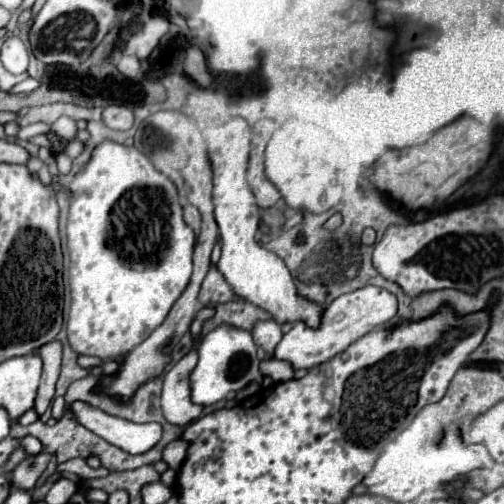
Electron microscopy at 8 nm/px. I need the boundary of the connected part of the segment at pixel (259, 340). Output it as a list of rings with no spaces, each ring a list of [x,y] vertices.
[[[268,319],[268,321],[258,321],[254,325],[252,337],[254,337],[254,343],[258,347],[258,357],[272,359],[274,347],[278,345],[278,339],[282,339],[282,331],[274,319]]]

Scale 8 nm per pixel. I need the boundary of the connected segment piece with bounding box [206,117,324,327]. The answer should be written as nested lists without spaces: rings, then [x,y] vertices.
[[[232,117],[222,125],[210,127],[206,141],[208,141],[208,157],[214,171],[214,191],[212,191],[214,217],[218,229],[222,229],[220,231],[222,255],[220,261],[216,263],[218,271],[224,275],[226,283],[236,291],[238,297],[266,309],[280,325],[302,319],[310,327],[318,327],[324,307],[300,297],[296,293],[296,285],[284,261],[276,253],[256,243],[260,213],[256,199],[248,187],[248,153],[252,141],[250,125],[242,117]]]

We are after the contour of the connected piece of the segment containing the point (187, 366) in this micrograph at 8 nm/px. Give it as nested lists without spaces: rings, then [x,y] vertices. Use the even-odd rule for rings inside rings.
[[[196,347],[178,361],[168,375],[164,377],[164,389],[162,389],[162,411],[168,423],[186,427],[194,419],[202,415],[202,405],[194,405],[190,399],[190,381],[188,375],[196,367],[198,353]]]

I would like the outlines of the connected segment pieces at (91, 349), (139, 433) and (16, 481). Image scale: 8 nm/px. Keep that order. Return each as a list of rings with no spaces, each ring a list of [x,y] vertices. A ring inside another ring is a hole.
[[[110,139],[96,145],[90,161],[76,175],[76,189],[82,189],[82,193],[70,201],[66,225],[72,289],[66,335],[76,353],[112,359],[132,351],[166,319],[170,307],[190,283],[196,237],[182,219],[182,207],[178,205],[182,201],[174,183],[136,147]]]
[[[74,401],[70,411],[80,425],[130,455],[142,455],[150,451],[162,437],[162,427],[158,423],[138,425],[120,417],[112,417],[84,401]]]
[[[40,453],[40,455],[34,455],[32,459],[24,459],[12,473],[12,487],[30,491],[40,479],[40,475],[44,473],[48,461],[50,461],[48,453]]]

